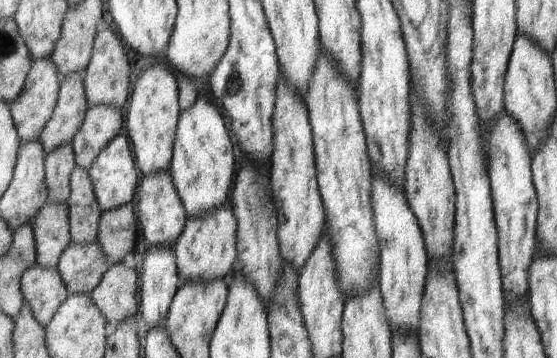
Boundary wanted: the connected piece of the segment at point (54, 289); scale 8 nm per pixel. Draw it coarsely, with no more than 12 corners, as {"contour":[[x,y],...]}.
{"contour":[[59,271],[23,274],[26,303],[46,329],[69,297]]}

